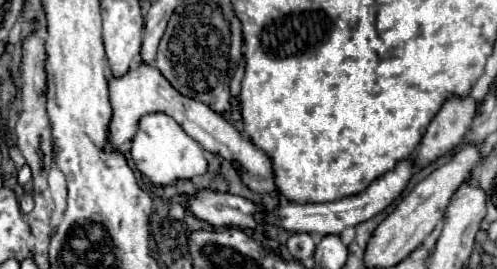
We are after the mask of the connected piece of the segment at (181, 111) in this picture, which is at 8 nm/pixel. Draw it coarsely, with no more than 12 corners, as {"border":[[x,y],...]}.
{"border":[[153,65],[109,81],[113,149],[143,115],[171,115],[203,149],[275,195],[269,157]]}

